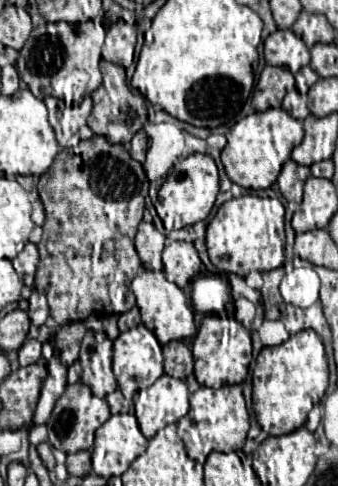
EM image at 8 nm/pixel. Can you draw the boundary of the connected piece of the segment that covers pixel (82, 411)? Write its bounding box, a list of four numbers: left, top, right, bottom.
[47,381,111,453]

